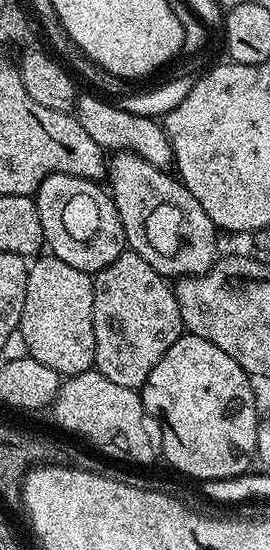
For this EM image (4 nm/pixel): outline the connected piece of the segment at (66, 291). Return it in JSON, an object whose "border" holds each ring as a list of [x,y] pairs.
{"border":[[[44,253],[31,264],[26,281],[26,305],[22,305],[22,317],[18,328],[19,338],[24,338],[23,349],[34,361],[40,361],[42,365],[57,372],[61,377],[71,377],[83,371],[93,370],[96,361],[96,350],[94,349],[94,293],[92,292],[93,276],[82,269],[74,269],[74,265],[66,265],[58,256],[51,253]]]}

